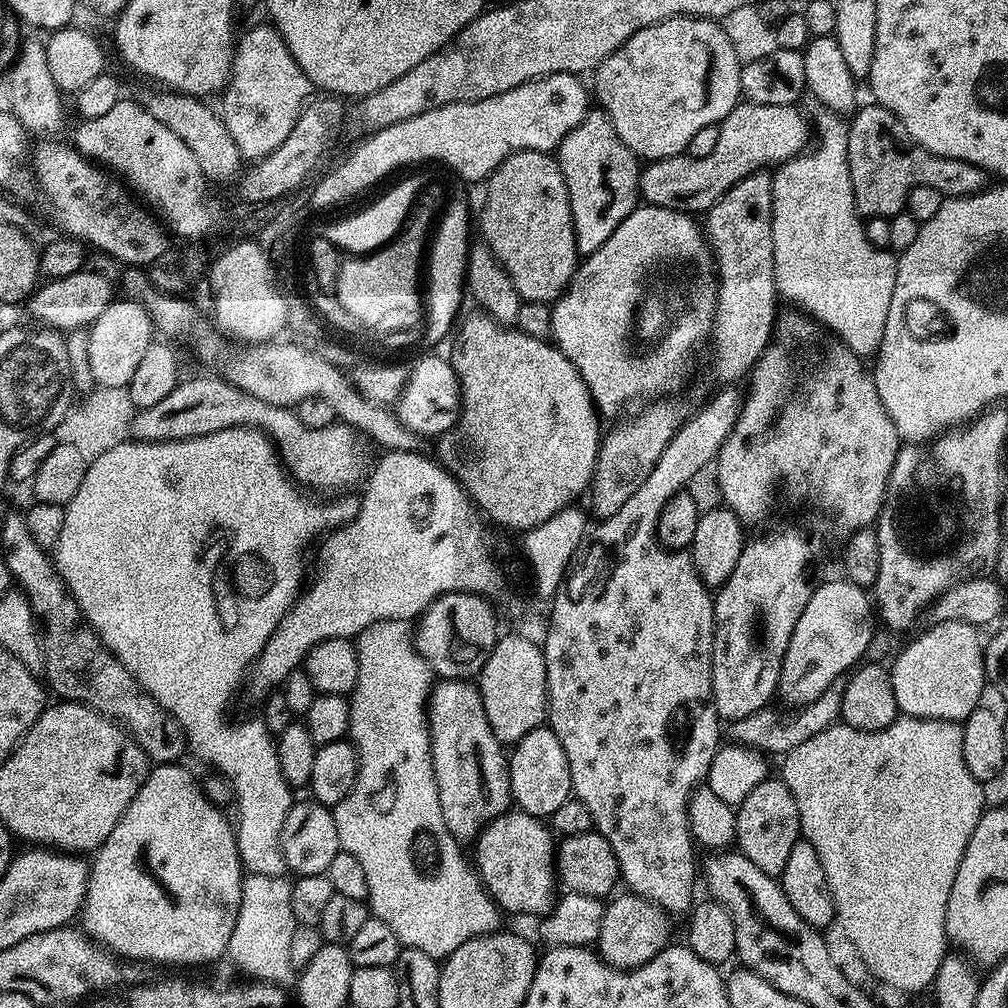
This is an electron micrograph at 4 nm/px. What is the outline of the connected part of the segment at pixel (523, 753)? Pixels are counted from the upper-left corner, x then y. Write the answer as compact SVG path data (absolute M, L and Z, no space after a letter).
M541 726L530 730L530 734L511 745L507 762L510 790L519 811L531 816L550 818L554 810L558 810L558 806L562 806L562 802L573 795L566 750L562 750L562 742L558 742L551 728Z

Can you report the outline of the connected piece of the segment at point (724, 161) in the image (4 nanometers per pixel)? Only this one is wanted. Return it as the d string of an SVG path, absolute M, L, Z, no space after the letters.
M741 102L736 105L718 125L718 142L714 151L706 158L694 158L687 154L671 156L665 160L654 160L643 165L640 174L640 195L645 205L654 208L675 208L678 212L704 214L715 206L742 178L752 172L771 169L793 160L810 144L810 120L799 112L796 104L790 106L762 106Z

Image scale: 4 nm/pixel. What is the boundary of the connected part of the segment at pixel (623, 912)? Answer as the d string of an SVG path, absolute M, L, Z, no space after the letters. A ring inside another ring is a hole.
M616 894L604 904L602 930L598 930L595 951L612 968L637 968L654 958L663 948L669 947L672 924L667 912L654 902L635 894Z

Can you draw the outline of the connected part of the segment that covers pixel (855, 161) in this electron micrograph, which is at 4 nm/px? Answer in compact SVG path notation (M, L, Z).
M868 102L868 105L863 108L864 105L851 117L848 124L850 182L854 190L856 210L861 217L887 216L891 218L897 216L899 212L905 211L908 195L910 190L914 190L914 186L934 186L934 190L938 190L945 198L973 196L989 187L990 176L983 168L974 166L970 162L962 162L958 158L939 156L922 146L918 146L918 142L914 142L910 138L910 134L906 134L906 130L898 122L898 118L894 118L894 114L890 114L890 110L886 110L882 105Z

